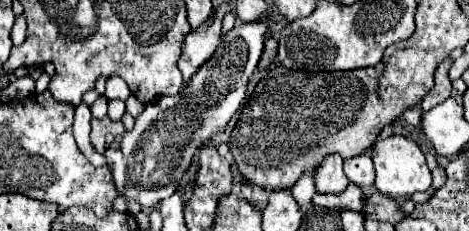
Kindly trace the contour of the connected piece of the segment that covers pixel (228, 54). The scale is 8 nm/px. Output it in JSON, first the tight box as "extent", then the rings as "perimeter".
{"extent":[105,21,269,207],"perimeter":[[[269,21],[239,23],[215,49],[215,55],[185,83],[185,87],[173,97],[153,99],[137,115],[133,131],[125,131],[119,149],[107,149],[105,159],[113,173],[113,181],[119,195],[139,201],[143,207],[155,207],[165,197],[171,197],[181,187],[191,159],[207,139],[225,131],[229,119],[245,99],[247,83],[265,47],[265,33]]]}

